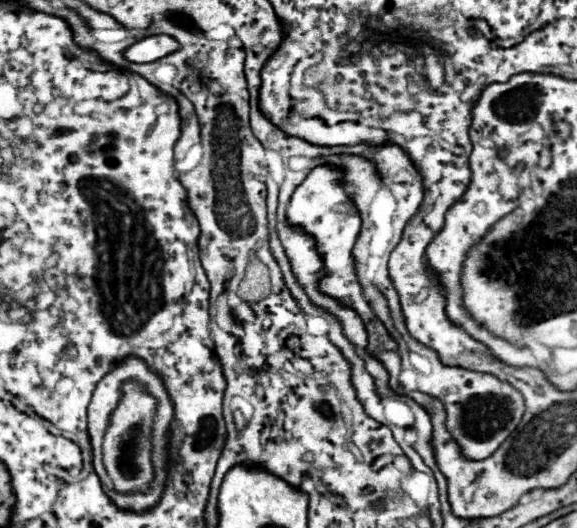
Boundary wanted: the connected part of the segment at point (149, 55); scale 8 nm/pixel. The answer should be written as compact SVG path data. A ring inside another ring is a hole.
M155 34L139 40L125 50L125 58L131 62L155 62L179 50L179 42L167 34Z

